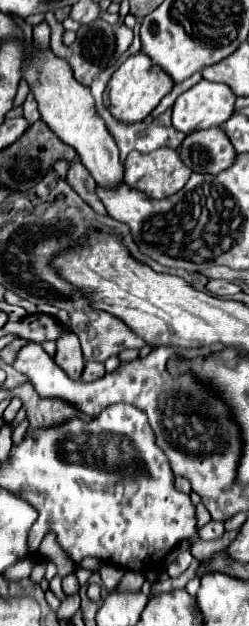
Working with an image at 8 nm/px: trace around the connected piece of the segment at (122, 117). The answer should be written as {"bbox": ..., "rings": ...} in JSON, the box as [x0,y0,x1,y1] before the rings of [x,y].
{"bbox":[104,52,174,126],"rings":[[[138,52],[130,56],[124,64],[120,64],[120,68],[112,74],[104,92],[104,102],[110,114],[118,122],[130,126],[130,124],[142,122],[160,104],[160,100],[172,90],[172,86],[174,82],[162,70],[158,70],[158,66],[154,66],[148,58],[144,58],[142,52]]]}

